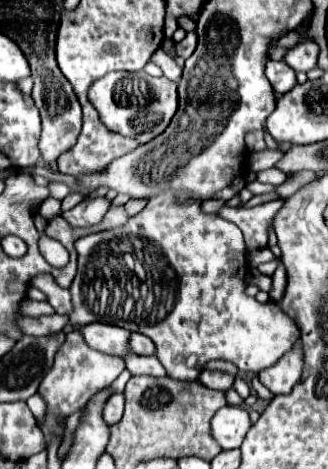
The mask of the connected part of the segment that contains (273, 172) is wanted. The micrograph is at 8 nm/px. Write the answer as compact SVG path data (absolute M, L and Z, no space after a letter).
M264 169L258 173L258 181L260 183L270 183L270 185L282 185L286 181L286 173L278 171L278 169Z

